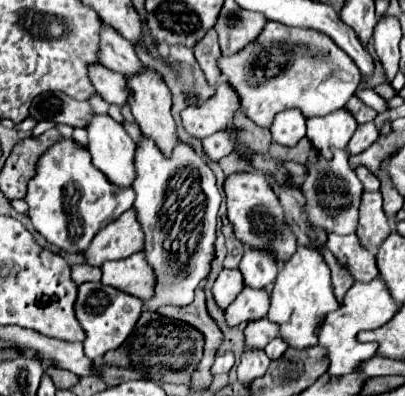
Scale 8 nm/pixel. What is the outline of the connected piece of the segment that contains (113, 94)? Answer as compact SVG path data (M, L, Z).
M90 64L88 66L90 80L96 88L96 92L110 104L126 104L128 90L126 90L126 76L120 76L118 72L110 72L110 68L102 64Z

